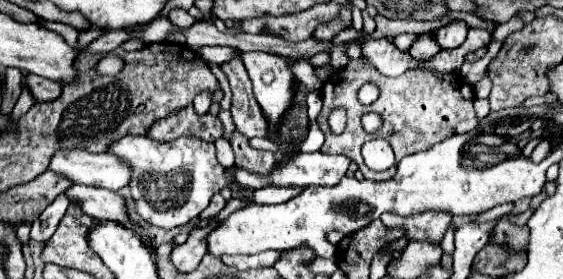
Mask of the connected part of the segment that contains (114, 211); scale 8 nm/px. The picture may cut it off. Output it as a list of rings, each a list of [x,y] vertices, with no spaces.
[[[72,185],[66,195],[70,197],[72,203],[76,203],[84,213],[88,213],[94,219],[104,221],[114,221],[118,225],[124,225],[126,229],[132,229],[140,235],[142,243],[154,251],[154,243],[152,239],[142,233],[142,229],[132,223],[132,219],[126,213],[126,201],[120,193],[108,191],[108,189],[98,189],[98,187],[88,187],[88,185]]]

